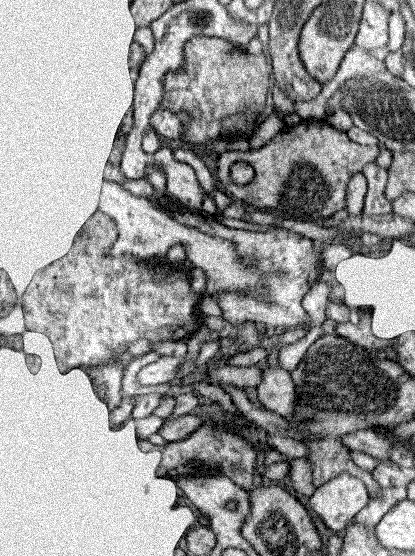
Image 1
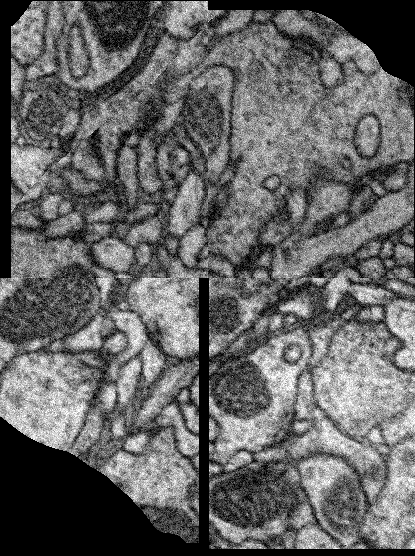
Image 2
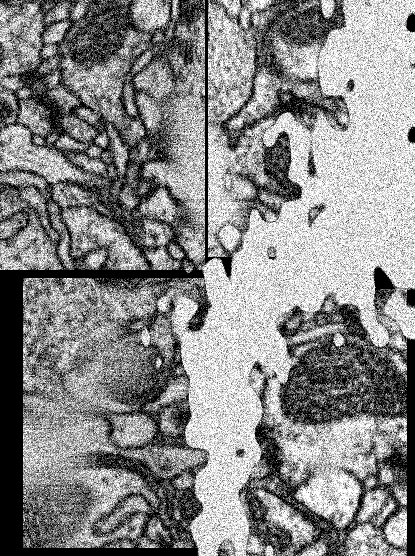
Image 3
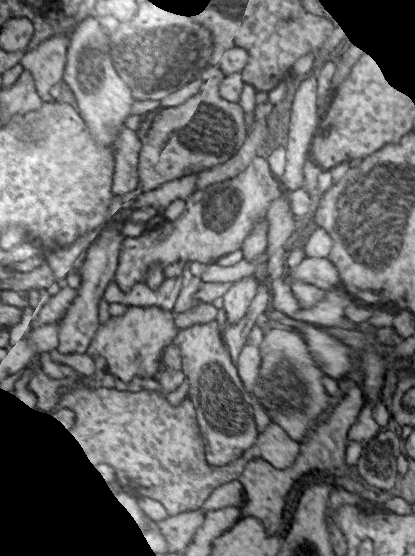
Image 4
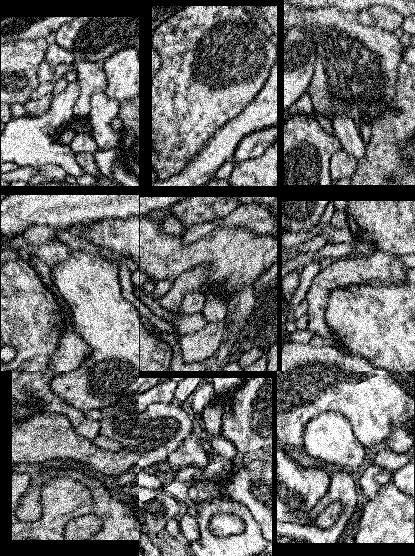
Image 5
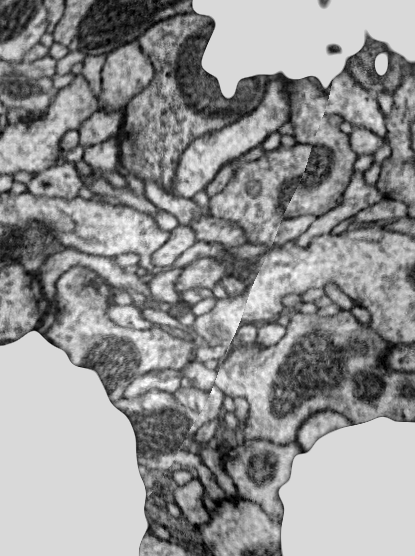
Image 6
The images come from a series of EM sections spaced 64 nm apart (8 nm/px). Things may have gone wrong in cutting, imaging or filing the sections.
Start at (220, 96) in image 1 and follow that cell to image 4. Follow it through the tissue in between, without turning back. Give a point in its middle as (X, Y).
(41, 169)

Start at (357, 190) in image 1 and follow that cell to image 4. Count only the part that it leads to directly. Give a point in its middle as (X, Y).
(231, 87)

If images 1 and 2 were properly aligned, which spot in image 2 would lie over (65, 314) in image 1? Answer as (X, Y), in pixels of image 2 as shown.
(271, 144)

